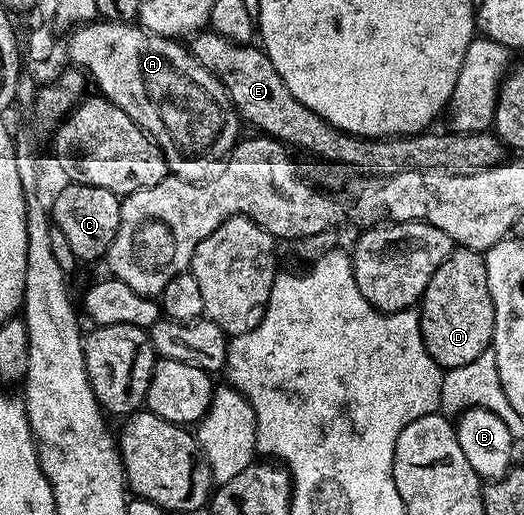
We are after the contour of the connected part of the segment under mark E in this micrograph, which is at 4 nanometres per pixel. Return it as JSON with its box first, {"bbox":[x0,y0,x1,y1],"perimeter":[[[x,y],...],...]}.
{"bbox":[188,31,504,175],"perimeter":[[[199,31],[193,34],[188,48],[190,54],[228,91],[234,109],[245,124],[247,121],[248,124],[258,128],[255,130],[259,134],[272,137],[287,147],[295,145],[296,148],[303,149],[304,152],[311,153],[314,157],[323,157],[326,161],[339,161],[340,164],[347,165],[350,169],[360,169],[356,171],[361,171],[366,175],[403,173],[406,169],[444,171],[448,175],[472,175],[493,165],[503,164],[504,146],[502,140],[493,132],[455,133],[445,131],[446,133],[434,133],[435,131],[427,131],[414,133],[410,137],[358,137],[354,133],[346,133],[343,129],[337,129],[335,125],[328,123],[320,115],[316,115],[316,111],[304,107],[304,103],[300,103],[300,99],[296,99],[296,95],[292,95],[292,91],[288,91],[284,79],[280,79],[276,67],[272,67],[272,63],[261,48],[255,47],[253,44],[237,45],[236,42],[224,39],[219,33],[213,31]]]}

